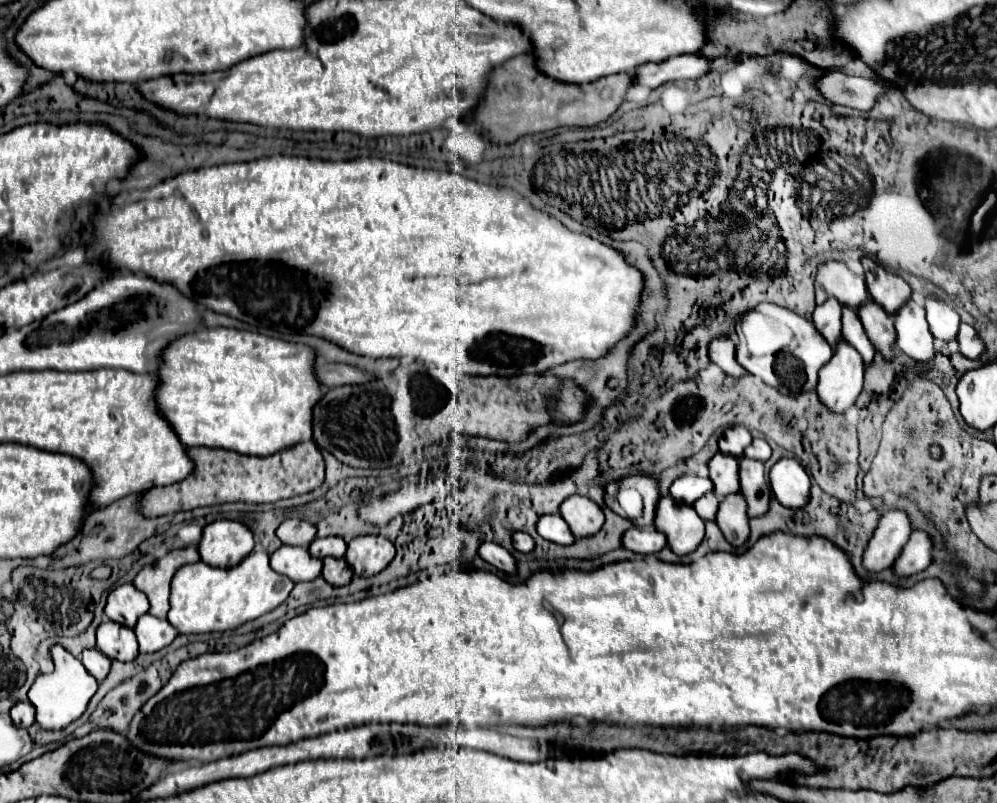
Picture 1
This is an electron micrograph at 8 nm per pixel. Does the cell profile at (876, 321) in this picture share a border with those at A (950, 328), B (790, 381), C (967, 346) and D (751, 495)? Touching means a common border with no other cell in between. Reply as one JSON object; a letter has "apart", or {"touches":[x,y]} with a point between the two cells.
{"A":"apart","B":"apart","C":"apart","D":"apart"}

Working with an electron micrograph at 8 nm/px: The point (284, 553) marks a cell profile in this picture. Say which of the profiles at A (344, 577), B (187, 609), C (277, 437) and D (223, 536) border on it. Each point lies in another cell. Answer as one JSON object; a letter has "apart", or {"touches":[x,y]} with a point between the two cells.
{"A":{"touches":[321,568]},"B":{"touches":[277,571]},"C":"apart","D":"apart"}

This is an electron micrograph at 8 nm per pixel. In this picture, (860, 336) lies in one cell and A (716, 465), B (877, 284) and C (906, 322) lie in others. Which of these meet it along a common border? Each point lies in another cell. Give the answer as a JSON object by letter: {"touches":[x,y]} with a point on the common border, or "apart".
{"A":"apart","B":"apart","C":"apart"}

